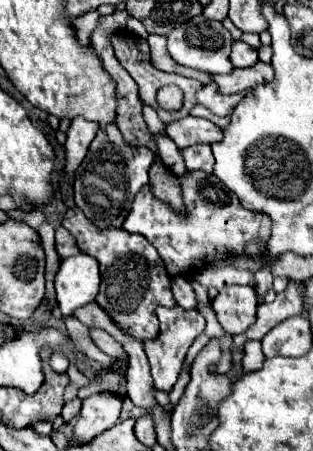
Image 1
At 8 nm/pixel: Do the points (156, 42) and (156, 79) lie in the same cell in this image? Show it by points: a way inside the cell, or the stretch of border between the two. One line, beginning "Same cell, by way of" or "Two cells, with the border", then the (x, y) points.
Two cells, with the border (147, 40), (150, 45), (152, 64), (158, 70), (178, 74), (186, 78), (193, 78), (203, 85)

